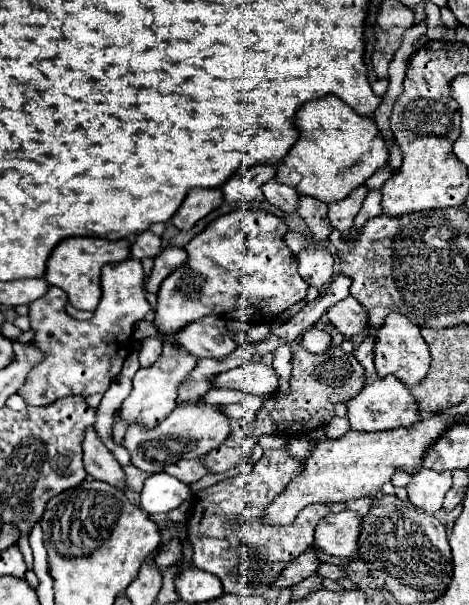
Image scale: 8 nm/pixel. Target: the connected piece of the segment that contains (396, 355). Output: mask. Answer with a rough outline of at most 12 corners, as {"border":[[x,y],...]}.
{"border":[[393,312],[375,330],[377,376],[409,388],[431,354],[413,322]]}

